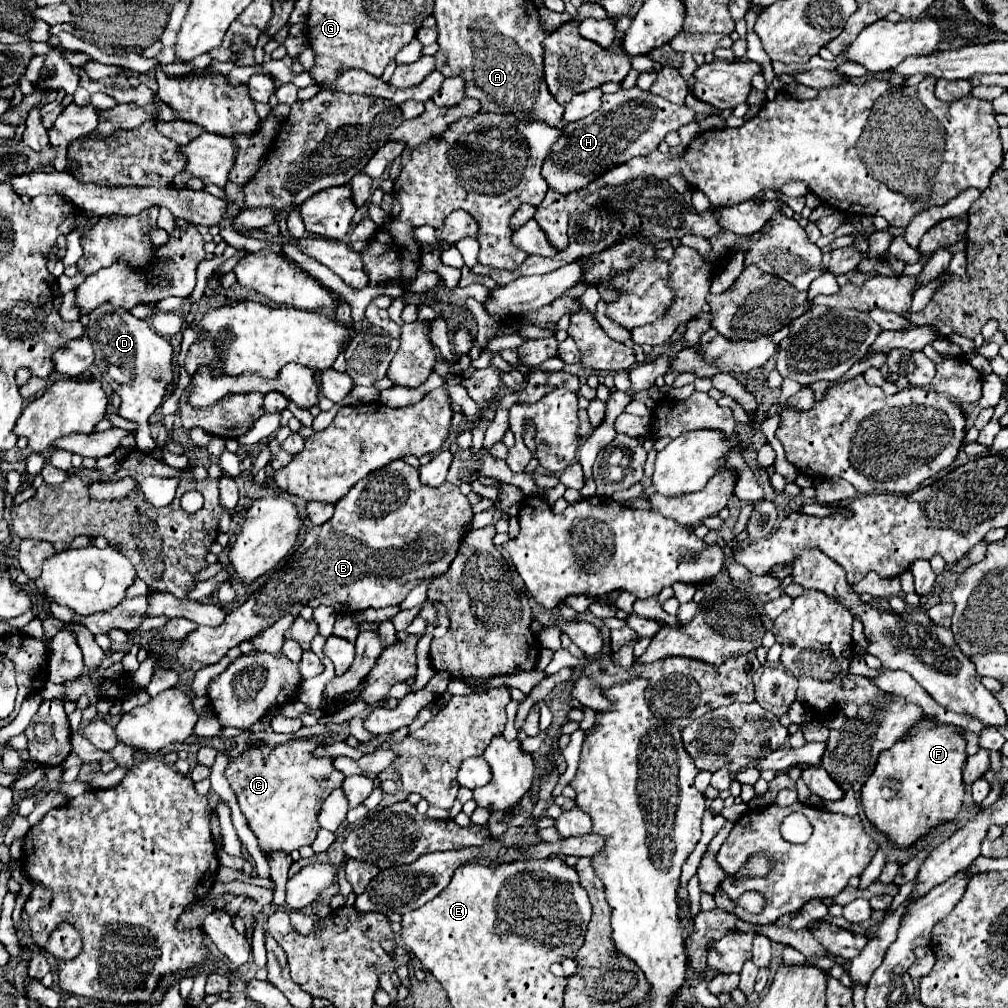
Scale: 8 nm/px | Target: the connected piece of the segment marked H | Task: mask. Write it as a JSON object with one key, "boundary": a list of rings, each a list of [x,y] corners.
{"boundary":[[[637,86],[629,90],[617,90],[615,94],[603,94],[601,108],[597,112],[561,128],[563,134],[551,146],[551,152],[541,168],[541,176],[549,188],[559,194],[587,188],[587,184],[603,172],[625,164],[635,156],[645,156],[657,150],[669,132],[693,122],[693,118],[695,112],[685,104],[667,104],[667,100],[661,96],[655,96],[649,90],[641,90]]]}

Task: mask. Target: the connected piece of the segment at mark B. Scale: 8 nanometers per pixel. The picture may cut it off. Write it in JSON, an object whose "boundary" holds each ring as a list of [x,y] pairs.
{"boundary":[[[403,460],[389,462],[387,466],[367,474],[351,492],[335,504],[335,514],[321,526],[307,530],[303,544],[277,568],[267,582],[249,596],[245,604],[231,610],[225,622],[217,628],[199,626],[191,632],[179,652],[177,660],[183,670],[199,670],[211,664],[217,664],[233,646],[247,642],[273,626],[285,614],[299,614],[303,606],[317,608],[317,606],[331,606],[337,614],[355,614],[365,608],[387,608],[399,606],[405,596],[419,586],[423,580],[441,576],[449,564],[453,562],[463,536],[471,530],[473,510],[467,496],[461,494],[459,486],[445,482],[439,488],[431,488],[419,482],[419,474],[413,466],[405,464]]]}

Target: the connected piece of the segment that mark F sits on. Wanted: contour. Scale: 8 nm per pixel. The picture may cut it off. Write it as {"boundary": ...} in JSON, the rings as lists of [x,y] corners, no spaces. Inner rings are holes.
{"boundary":[[[919,724],[907,740],[895,742],[893,748],[887,752],[881,752],[875,772],[871,778],[863,784],[861,788],[861,804],[867,820],[889,838],[897,848],[905,850],[915,846],[923,836],[927,836],[931,830],[939,828],[941,824],[951,822],[961,806],[963,806],[963,796],[965,796],[965,786],[961,782],[961,770],[967,760],[965,754],[965,740],[959,736],[957,726],[951,724]]]}

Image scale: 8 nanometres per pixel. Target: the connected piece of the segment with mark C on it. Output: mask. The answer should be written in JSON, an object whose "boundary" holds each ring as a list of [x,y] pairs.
{"boundary":[[[319,736],[307,740],[291,740],[273,748],[267,756],[255,748],[233,758],[225,770],[241,812],[249,820],[249,828],[259,840],[263,852],[291,852],[315,840],[319,830],[317,814],[323,800],[337,790],[345,774],[333,766],[333,756],[317,758],[313,752],[323,744]]]}

